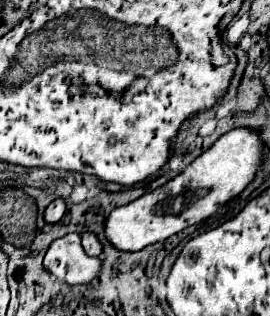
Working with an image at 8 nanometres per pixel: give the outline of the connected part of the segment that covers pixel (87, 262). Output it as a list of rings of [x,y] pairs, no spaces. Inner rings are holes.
[[[77,233],[54,239],[44,257],[44,267],[56,279],[70,285],[92,281],[98,275],[100,265],[102,261],[98,257],[90,257],[84,252],[81,236]]]

